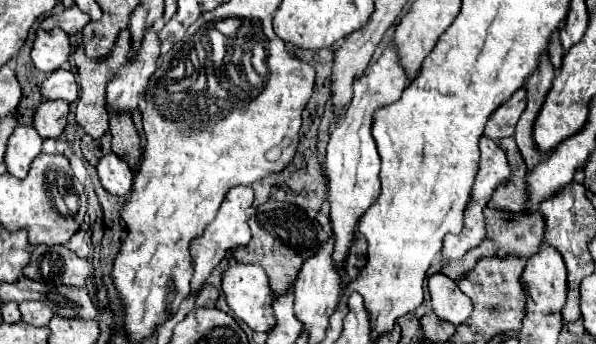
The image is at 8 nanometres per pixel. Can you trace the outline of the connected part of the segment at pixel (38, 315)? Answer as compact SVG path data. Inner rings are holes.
M22 302L20 312L22 312L22 320L26 324L32 324L32 326L48 326L48 322L50 322L50 318L54 314L42 302Z

